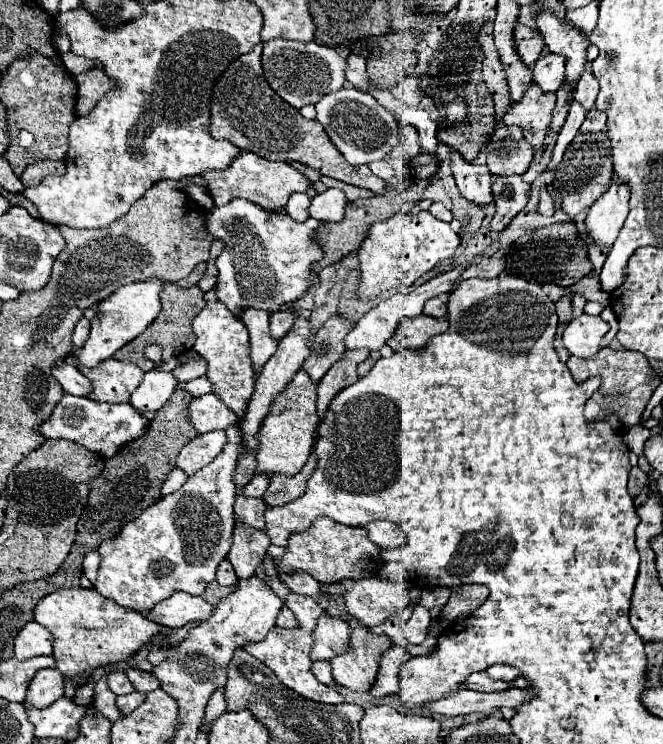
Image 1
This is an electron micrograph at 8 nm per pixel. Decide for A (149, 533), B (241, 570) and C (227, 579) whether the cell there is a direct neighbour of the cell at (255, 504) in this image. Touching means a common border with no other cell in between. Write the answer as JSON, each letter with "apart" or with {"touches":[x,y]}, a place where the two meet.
{"A":{"touches":[233,508]},"B":{"touches":[250,525]},"C":"apart"}

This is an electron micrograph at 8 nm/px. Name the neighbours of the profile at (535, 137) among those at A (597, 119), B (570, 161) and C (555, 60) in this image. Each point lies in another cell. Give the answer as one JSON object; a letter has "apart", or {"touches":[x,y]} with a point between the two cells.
{"A":"apart","B":"apart","C":{"touches":[542,90]}}

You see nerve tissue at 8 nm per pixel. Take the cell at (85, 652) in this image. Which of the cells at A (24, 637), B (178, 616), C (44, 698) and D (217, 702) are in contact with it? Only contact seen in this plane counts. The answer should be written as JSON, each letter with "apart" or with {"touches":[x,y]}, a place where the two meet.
{"A":{"touches":[48,631]},"B":{"touches":[156,622]},"C":{"touches":[60,672]},"D":"apart"}

